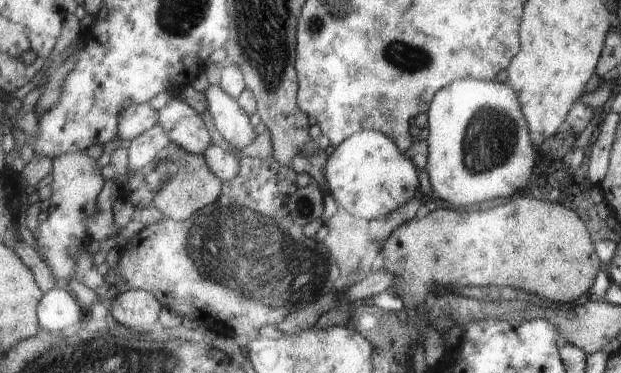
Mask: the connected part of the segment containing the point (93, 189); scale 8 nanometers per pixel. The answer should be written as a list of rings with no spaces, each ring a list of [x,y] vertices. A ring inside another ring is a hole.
[[[88,150],[77,151],[77,153],[68,153],[54,159],[53,173],[53,195],[51,203],[47,203],[49,207],[49,217],[46,223],[42,223],[35,230],[38,236],[38,249],[50,263],[57,279],[75,279],[77,271],[77,260],[72,251],[77,249],[88,248],[94,240],[90,235],[89,222],[97,213],[97,199],[105,189],[105,177],[103,177],[103,168],[99,167],[99,160],[89,155]]]

